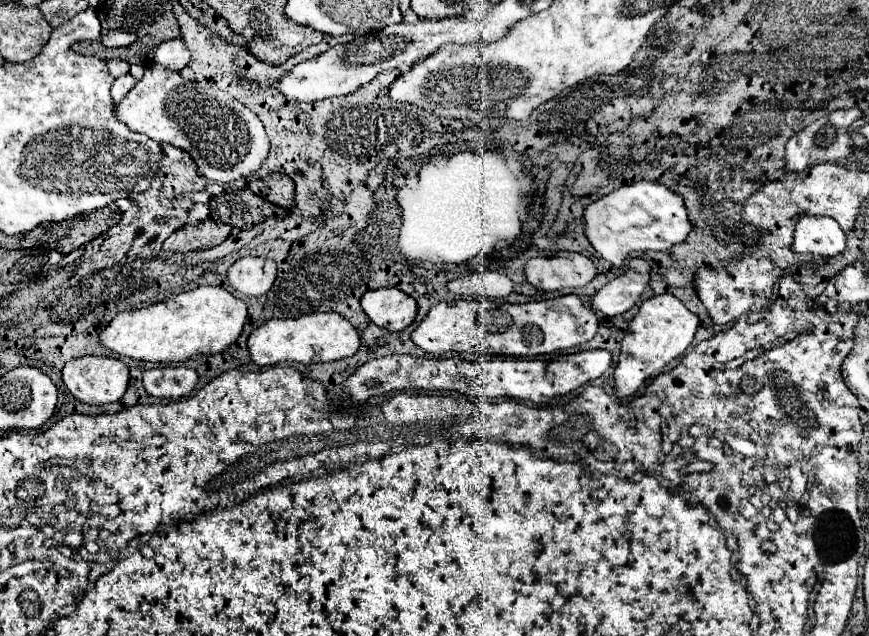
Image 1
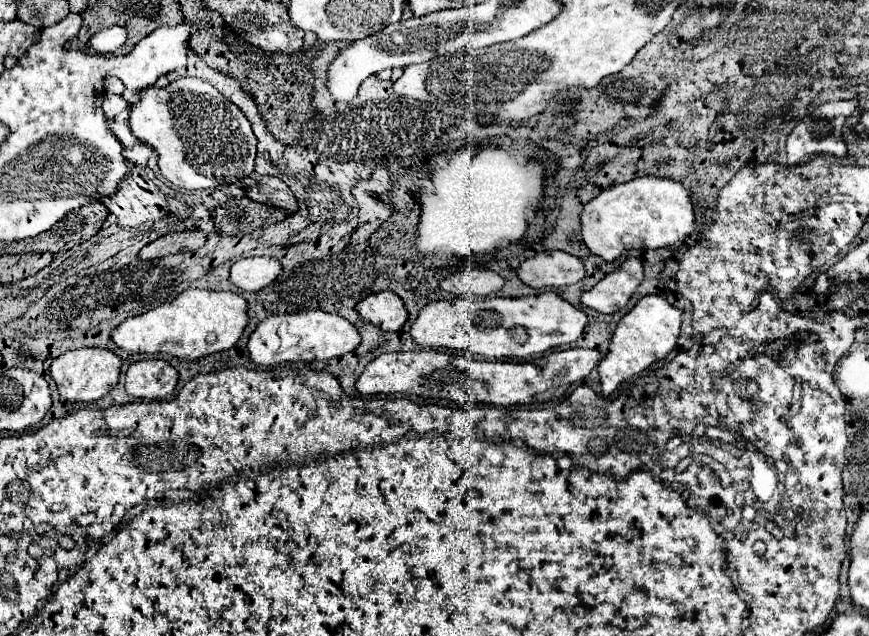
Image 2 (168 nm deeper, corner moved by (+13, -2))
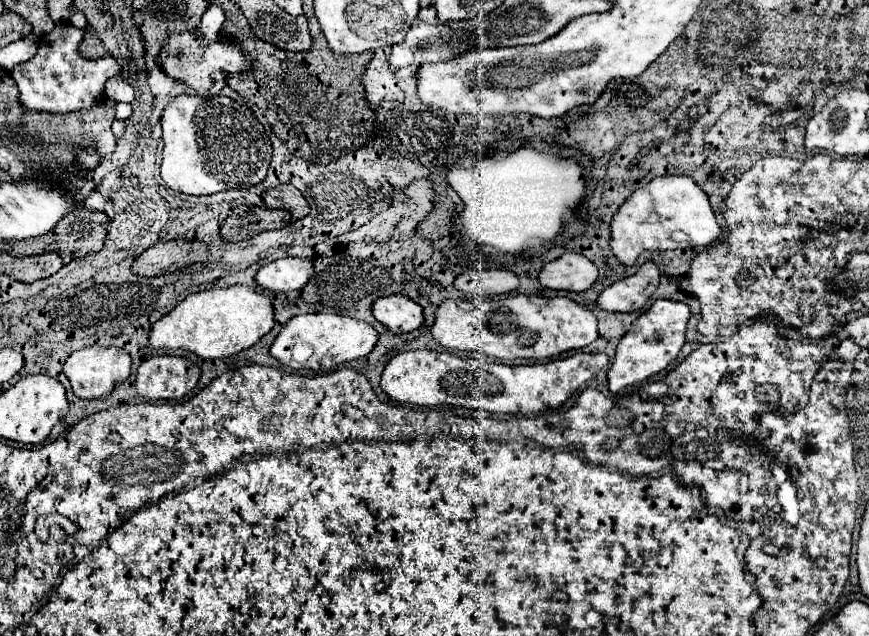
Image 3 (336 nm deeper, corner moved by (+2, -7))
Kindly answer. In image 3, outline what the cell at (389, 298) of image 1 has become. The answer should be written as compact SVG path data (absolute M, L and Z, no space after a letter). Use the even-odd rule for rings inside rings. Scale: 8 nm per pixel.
M388 295L372 305L374 317L392 333L410 333L424 323L422 307L404 295Z

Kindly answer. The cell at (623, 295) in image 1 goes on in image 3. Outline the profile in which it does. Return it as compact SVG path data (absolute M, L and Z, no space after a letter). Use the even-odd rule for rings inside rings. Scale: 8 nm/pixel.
M646 261L634 275L606 287L596 299L598 307L610 313L632 313L646 305L656 291L660 271L652 261Z

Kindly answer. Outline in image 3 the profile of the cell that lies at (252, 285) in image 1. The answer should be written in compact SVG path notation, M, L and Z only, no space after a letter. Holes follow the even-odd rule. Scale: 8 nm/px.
M284 257L260 267L256 273L256 285L266 291L288 293L304 287L310 277L312 261L300 257Z

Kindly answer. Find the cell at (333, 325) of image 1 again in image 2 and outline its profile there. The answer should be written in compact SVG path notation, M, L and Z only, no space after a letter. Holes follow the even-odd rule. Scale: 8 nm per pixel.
M305 310L297 314L277 314L263 320L249 338L249 356L255 364L263 366L263 362L323 362L347 352L353 352L361 342L361 334L357 328L341 318L341 314L329 314L323 310Z

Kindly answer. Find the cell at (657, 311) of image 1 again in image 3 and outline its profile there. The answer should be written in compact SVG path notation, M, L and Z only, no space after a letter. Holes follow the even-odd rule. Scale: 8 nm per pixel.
M658 299L652 307L642 313L630 327L630 331L620 339L614 363L608 371L610 393L620 393L628 385L642 383L644 379L664 371L680 353L686 341L686 323L690 319L690 307L686 303Z

